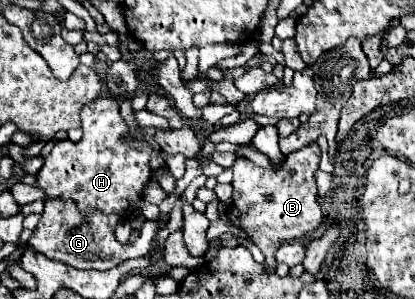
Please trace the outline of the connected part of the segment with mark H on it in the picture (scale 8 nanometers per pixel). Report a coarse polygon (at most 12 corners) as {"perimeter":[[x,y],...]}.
{"perimeter":[[118,101],[81,113],[56,141],[36,185],[84,213],[134,211],[150,179],[154,127],[132,131]]}

